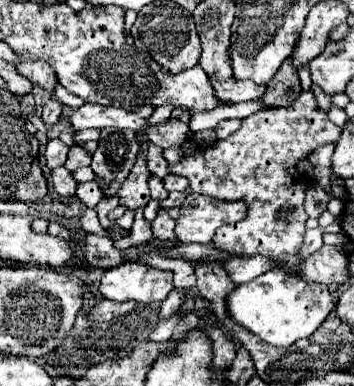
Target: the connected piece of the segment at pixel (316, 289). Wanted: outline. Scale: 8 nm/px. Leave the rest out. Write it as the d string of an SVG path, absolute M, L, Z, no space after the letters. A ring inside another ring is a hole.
M281 269L267 271L245 285L237 285L237 289L227 297L231 317L259 339L275 347L291 347L297 339L307 339L313 335L333 307L335 303L327 291L327 285L309 283Z

